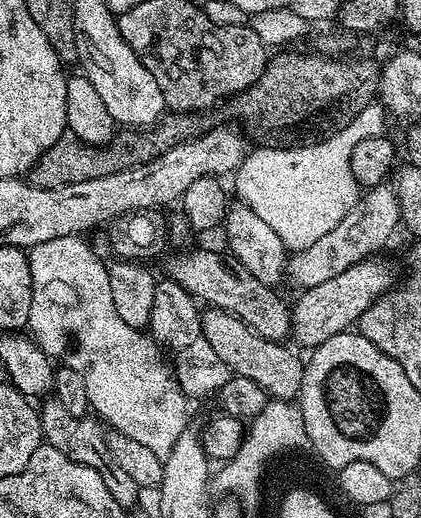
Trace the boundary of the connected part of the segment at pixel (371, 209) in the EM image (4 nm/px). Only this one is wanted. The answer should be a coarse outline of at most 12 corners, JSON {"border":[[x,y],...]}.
{"border":[[392,185],[368,187],[355,208],[290,253],[298,291],[372,258],[402,225]]}

